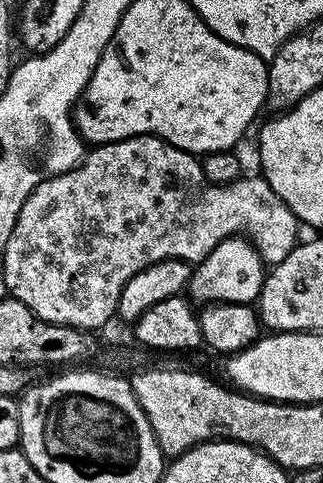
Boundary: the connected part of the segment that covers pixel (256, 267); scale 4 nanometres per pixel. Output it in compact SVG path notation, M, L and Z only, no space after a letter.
M233 237L224 239L206 258L195 264L192 279L189 281L186 291L200 305L213 303L252 305L260 298L260 290L264 287L265 278L266 264L257 250L256 244L244 237Z

